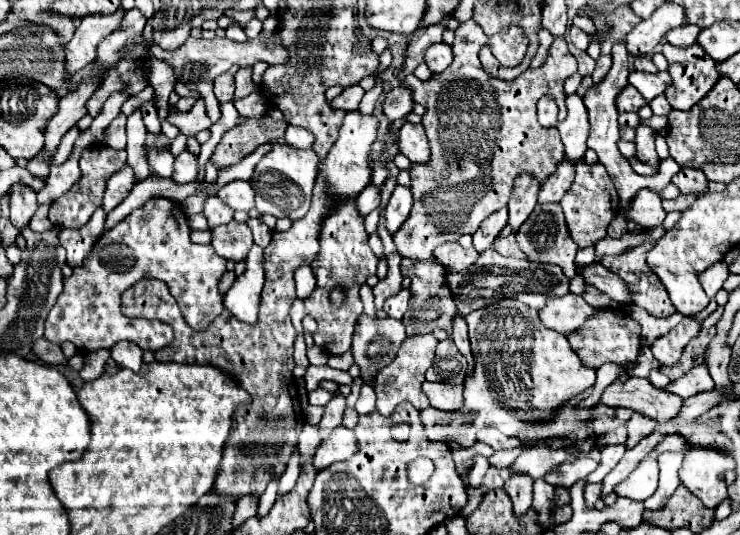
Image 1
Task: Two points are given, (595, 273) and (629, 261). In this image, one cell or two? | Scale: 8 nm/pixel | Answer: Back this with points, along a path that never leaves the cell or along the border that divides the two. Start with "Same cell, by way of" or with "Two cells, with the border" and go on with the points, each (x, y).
Two cells, with the border (600, 262), (601, 265), (604, 265), (609, 271), (612, 271), (626, 282), (630, 289), (630, 304)

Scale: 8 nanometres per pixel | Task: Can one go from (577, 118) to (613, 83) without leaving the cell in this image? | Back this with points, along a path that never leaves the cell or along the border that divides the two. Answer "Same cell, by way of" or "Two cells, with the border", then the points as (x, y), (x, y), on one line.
Two cells, with the border (583, 97), (585, 107), (588, 111), (588, 120), (590, 123), (590, 131), (586, 142), (588, 148)

